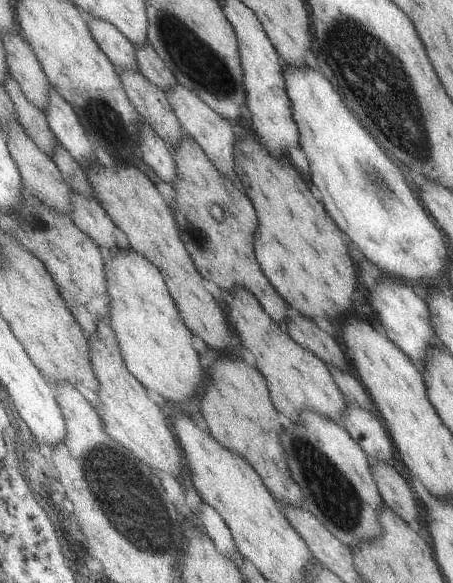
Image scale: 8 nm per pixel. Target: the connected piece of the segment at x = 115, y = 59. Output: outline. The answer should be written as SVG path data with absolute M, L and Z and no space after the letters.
M88 17L88 29L99 49L116 69L139 73L135 46L123 37L111 23L101 18Z

